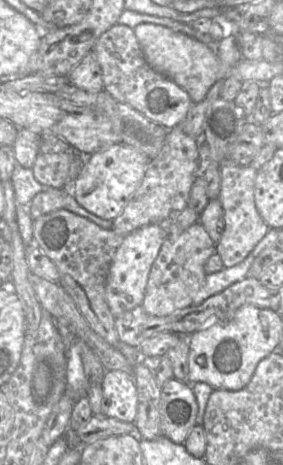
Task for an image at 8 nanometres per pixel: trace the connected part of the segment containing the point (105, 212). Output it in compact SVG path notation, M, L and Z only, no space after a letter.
M123 144L94 153L75 180L75 199L97 217L114 221L134 198L150 162L145 154Z

